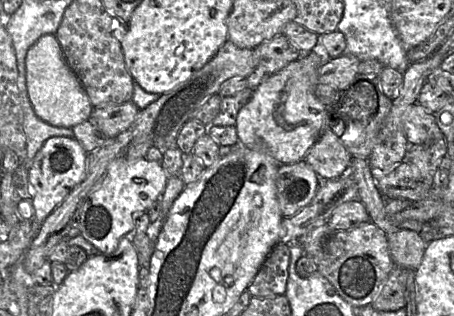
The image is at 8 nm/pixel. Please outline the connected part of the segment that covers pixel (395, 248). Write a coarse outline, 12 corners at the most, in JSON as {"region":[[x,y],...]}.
{"region":[[409,229],[390,234],[395,265],[414,271],[427,246]]}

